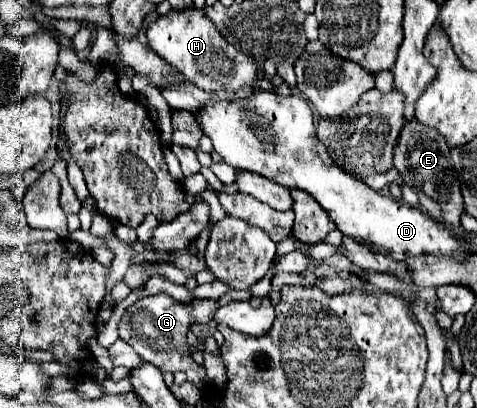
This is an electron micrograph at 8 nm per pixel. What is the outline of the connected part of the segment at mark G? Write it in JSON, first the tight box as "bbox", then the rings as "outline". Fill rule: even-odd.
{"bbox":[118,293,216,389],"outline":[[[158,293],[158,295],[144,297],[144,299],[136,301],[134,305],[130,305],[126,309],[126,313],[122,315],[118,329],[120,329],[120,337],[126,343],[134,345],[134,351],[144,361],[156,365],[164,373],[166,371],[170,371],[170,373],[184,371],[188,375],[188,381],[194,383],[198,389],[202,389],[206,385],[206,369],[204,369],[204,365],[194,363],[186,333],[194,321],[208,323],[212,319],[214,311],[216,311],[216,303],[212,299],[192,299],[188,303],[178,303],[172,297],[168,297],[166,293]]]}

